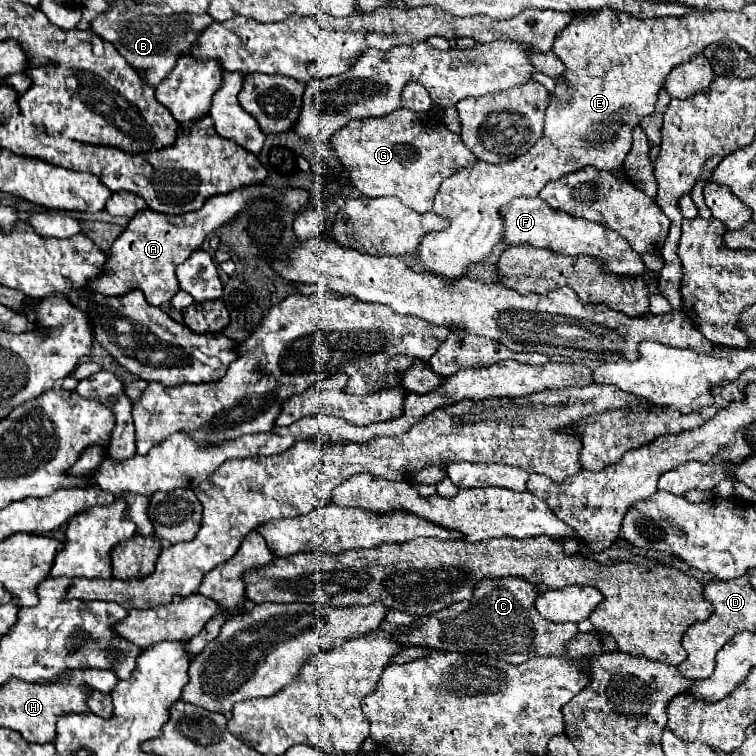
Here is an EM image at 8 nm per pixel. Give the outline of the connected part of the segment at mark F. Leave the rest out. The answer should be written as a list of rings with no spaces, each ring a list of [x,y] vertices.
[[[540,197],[514,199],[510,205],[506,205],[502,219],[504,219],[502,239],[508,245],[530,243],[532,247],[544,247],[566,257],[578,257],[578,255],[598,257],[600,261],[604,261],[606,265],[604,269],[620,275],[638,275],[646,271],[640,255],[628,245],[628,241],[624,241],[624,237],[604,229],[604,225],[592,225],[590,221],[576,221],[576,217],[568,217],[566,213],[556,213],[556,209],[548,209],[548,205],[540,201]]]

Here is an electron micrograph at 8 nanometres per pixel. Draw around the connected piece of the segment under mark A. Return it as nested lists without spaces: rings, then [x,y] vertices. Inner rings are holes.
[[[242,187],[224,195],[214,195],[206,199],[202,209],[182,213],[182,215],[164,215],[146,209],[144,213],[136,213],[136,217],[128,223],[128,227],[120,233],[120,237],[114,241],[110,255],[104,263],[104,271],[90,281],[90,289],[108,295],[108,297],[122,297],[130,293],[132,289],[140,289],[146,297],[146,301],[154,307],[160,307],[162,303],[168,303],[176,293],[176,267],[190,257],[192,251],[200,247],[200,243],[206,239],[208,233],[218,229],[218,225],[228,223],[240,209],[248,207],[252,199],[264,197],[264,195],[274,195],[276,201],[284,201],[288,205],[288,211],[300,211],[308,201],[310,193],[304,189],[284,189],[282,193],[272,193],[268,187]]]

